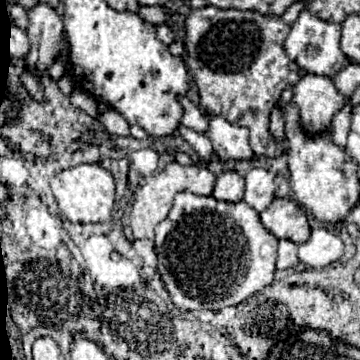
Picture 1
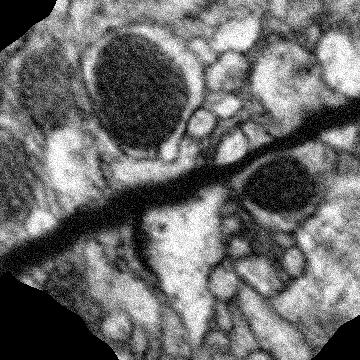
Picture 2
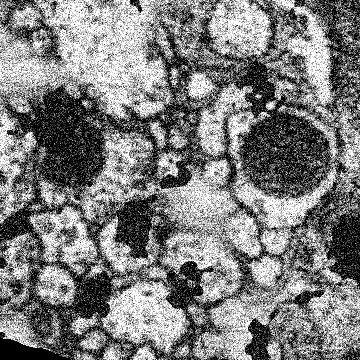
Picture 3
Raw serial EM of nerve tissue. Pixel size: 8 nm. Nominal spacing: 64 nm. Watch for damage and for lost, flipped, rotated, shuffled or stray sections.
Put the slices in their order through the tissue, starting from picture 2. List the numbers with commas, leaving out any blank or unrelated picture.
2, 1, 3

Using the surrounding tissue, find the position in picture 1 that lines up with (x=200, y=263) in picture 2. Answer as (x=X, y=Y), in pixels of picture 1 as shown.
(x=111, y=21)

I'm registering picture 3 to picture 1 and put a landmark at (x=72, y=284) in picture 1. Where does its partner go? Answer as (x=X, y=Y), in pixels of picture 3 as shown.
(x=332, y=26)

